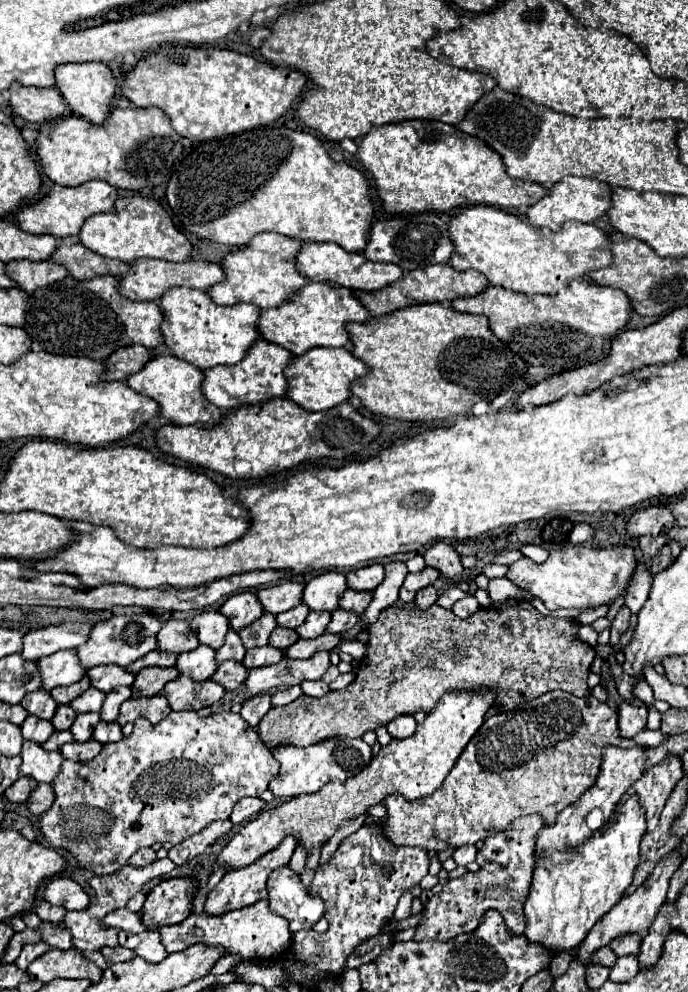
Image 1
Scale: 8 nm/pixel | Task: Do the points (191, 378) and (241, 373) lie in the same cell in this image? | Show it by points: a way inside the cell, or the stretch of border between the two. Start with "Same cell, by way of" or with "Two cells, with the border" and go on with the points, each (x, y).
Two cells, with the border (203, 371), (204, 378), (201, 384), (203, 396), (211, 404), (225, 412)

